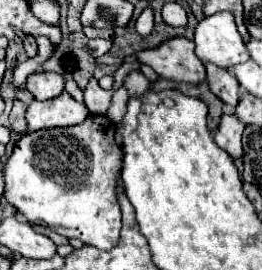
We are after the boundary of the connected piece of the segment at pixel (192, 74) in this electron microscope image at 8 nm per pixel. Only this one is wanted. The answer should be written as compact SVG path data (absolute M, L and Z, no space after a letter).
M172 37L156 48L145 50L145 57L141 52L136 57L170 81L200 83L206 79L204 63L194 53L194 41L186 37Z

